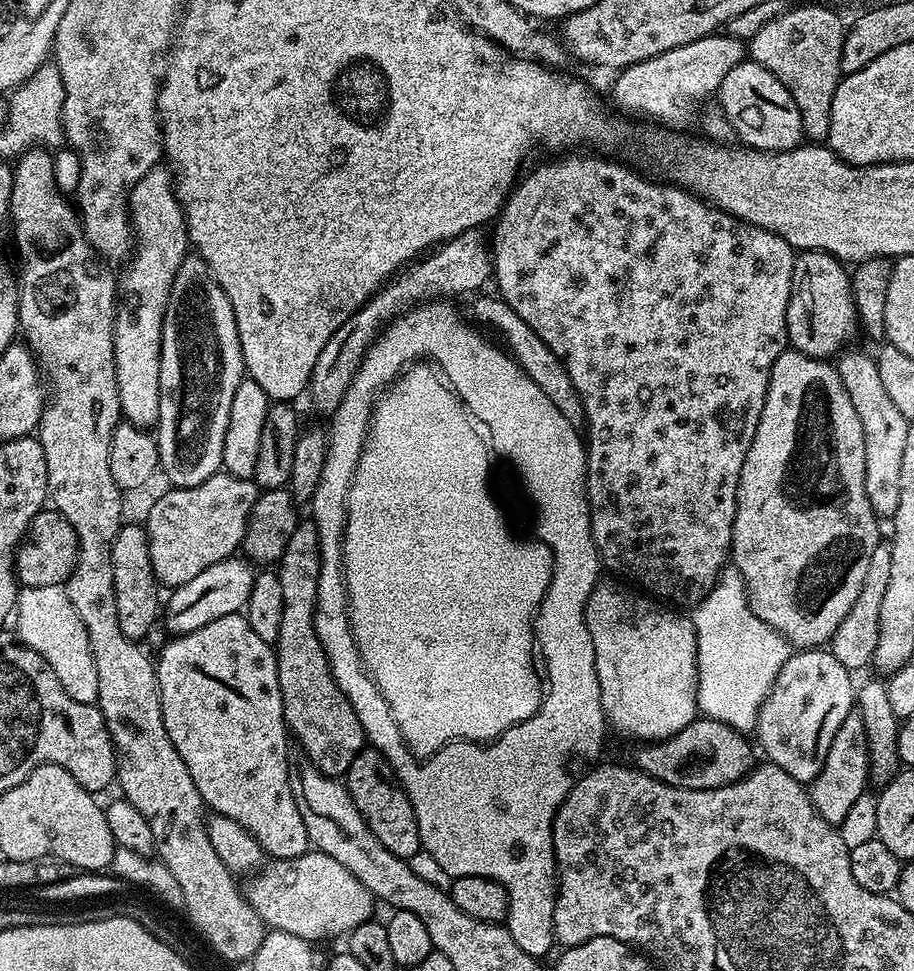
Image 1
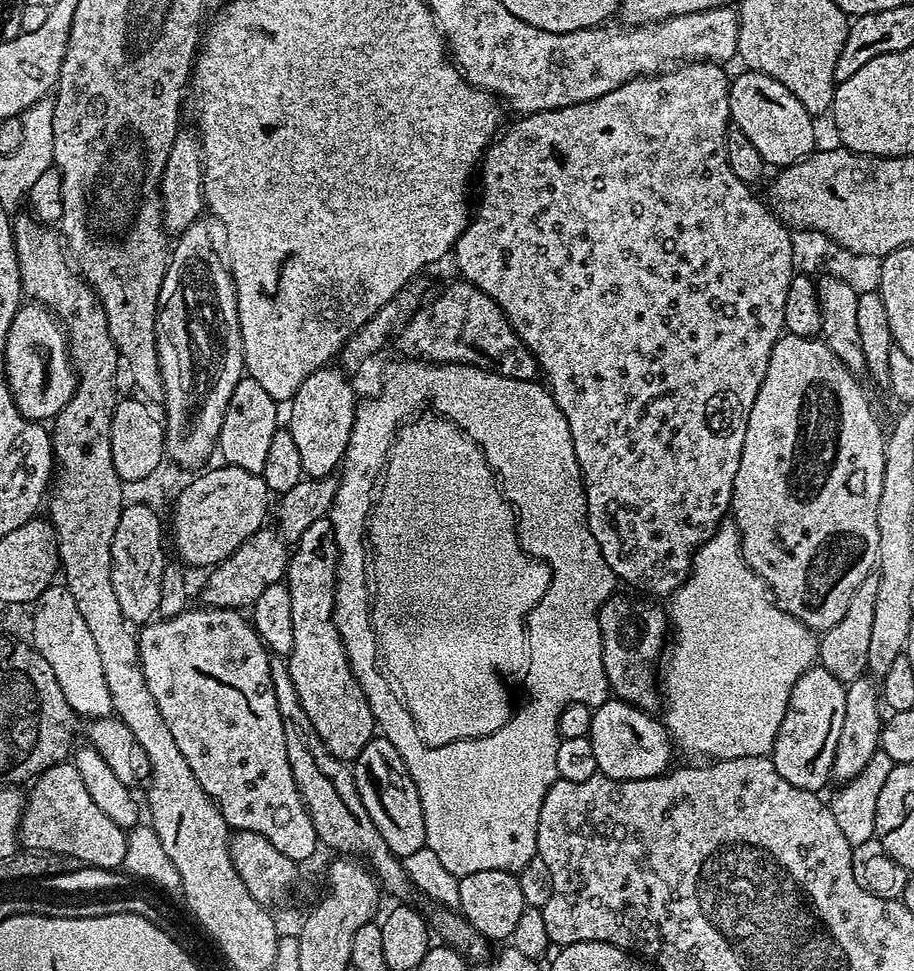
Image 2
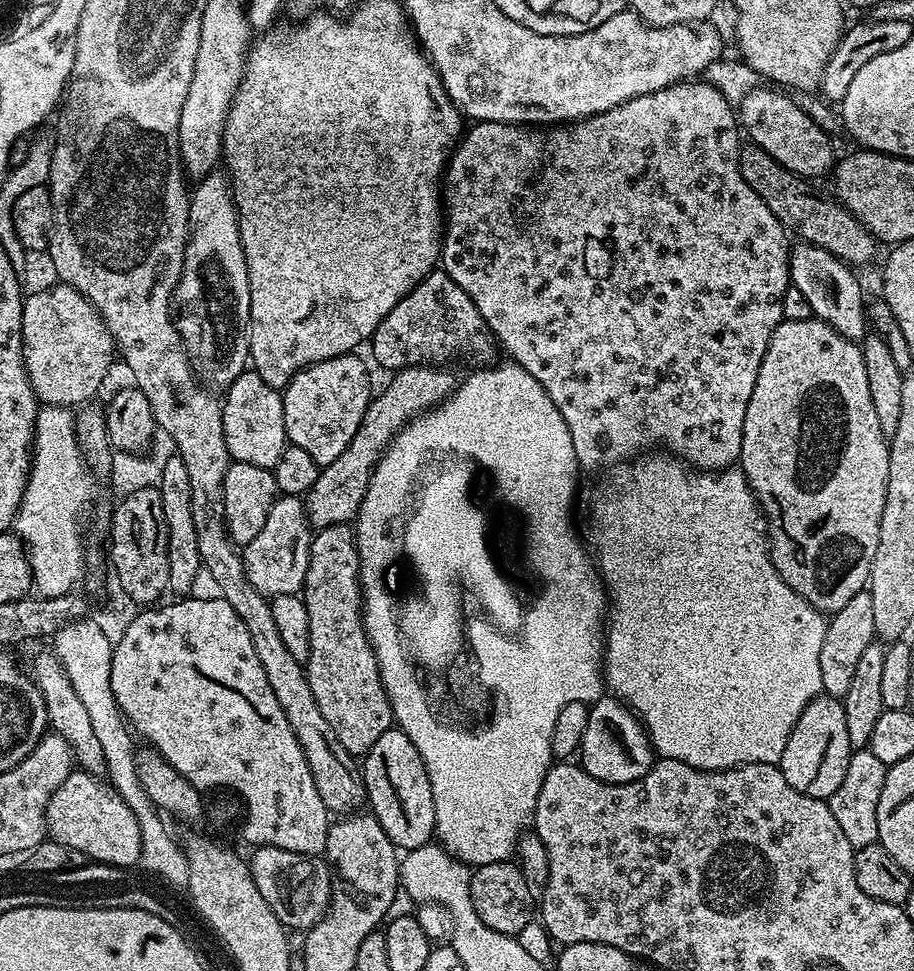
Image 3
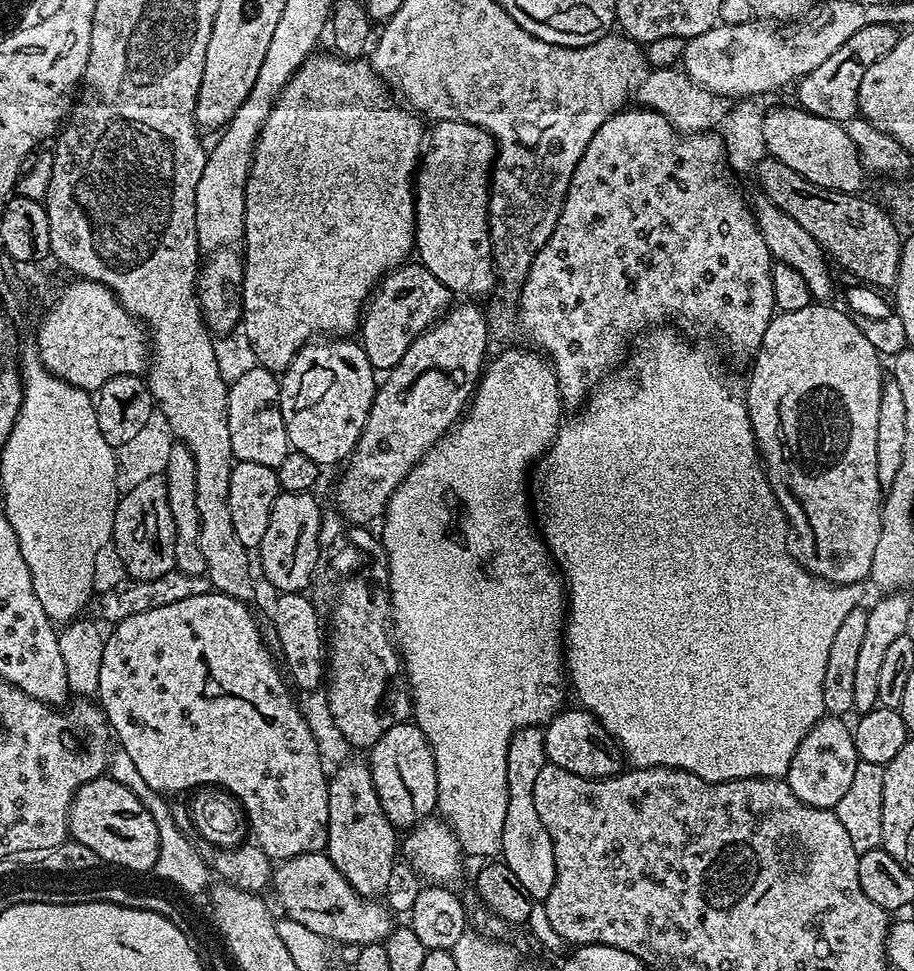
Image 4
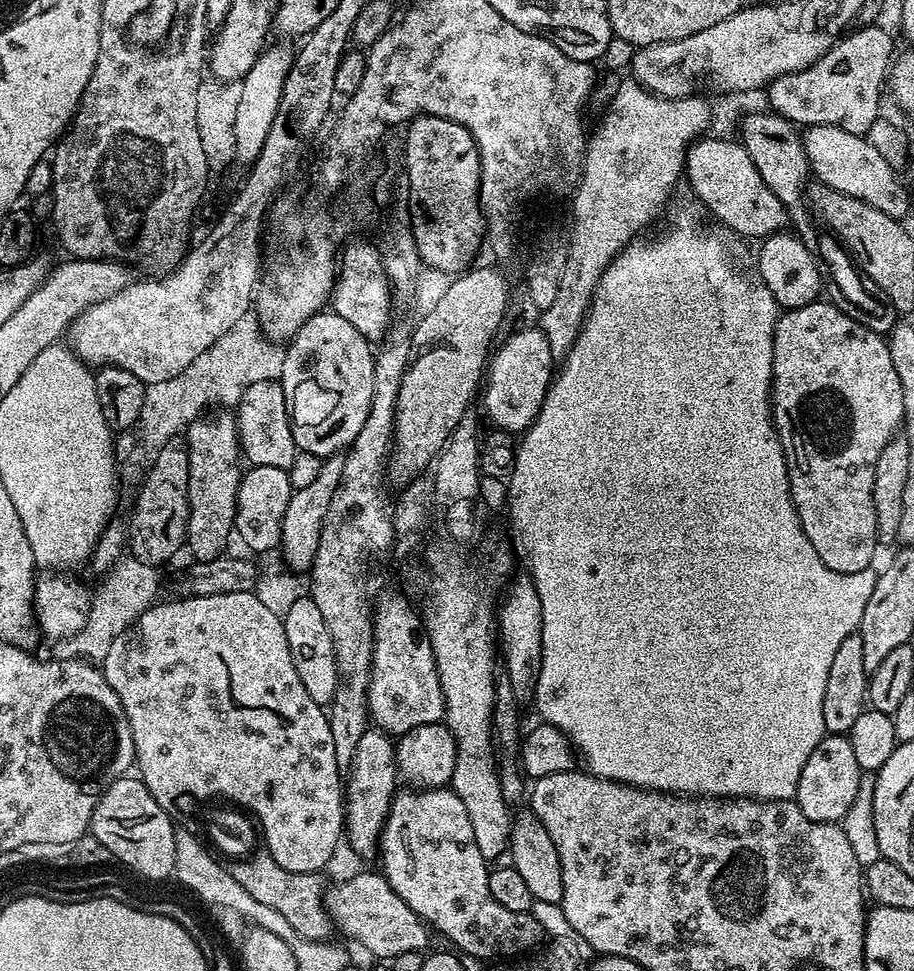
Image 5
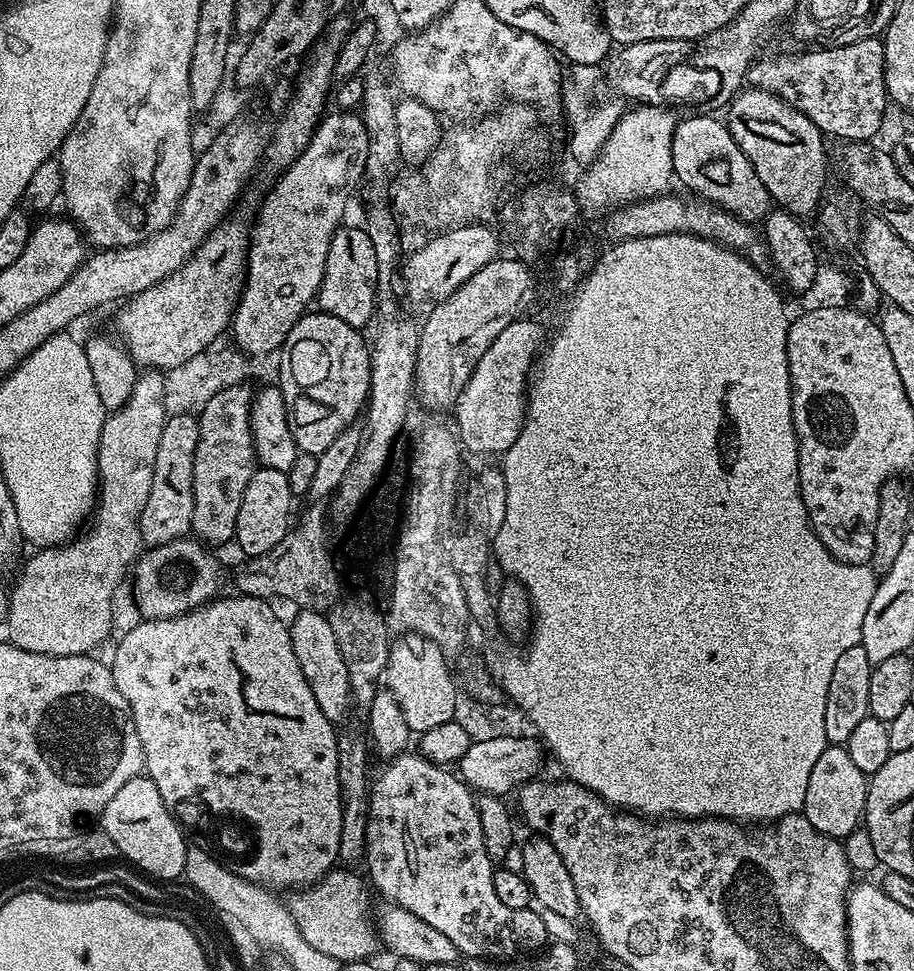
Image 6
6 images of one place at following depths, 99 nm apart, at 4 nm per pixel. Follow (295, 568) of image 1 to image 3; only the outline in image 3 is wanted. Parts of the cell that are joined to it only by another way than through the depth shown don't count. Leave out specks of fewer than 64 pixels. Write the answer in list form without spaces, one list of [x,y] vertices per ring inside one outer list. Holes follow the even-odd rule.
[[[331,524],[313,535],[302,599],[306,614],[310,614],[310,654],[306,661],[306,671],[310,690],[314,690],[314,702],[318,702],[318,710],[322,710],[322,718],[326,718],[328,731],[341,749],[349,757],[363,757],[370,750],[370,746],[374,746],[374,742],[378,742],[378,738],[382,738],[382,734],[386,734],[386,730],[393,727],[394,721],[386,690],[382,686],[382,678],[378,674],[374,650],[364,633],[360,559],[353,529],[348,524]]]

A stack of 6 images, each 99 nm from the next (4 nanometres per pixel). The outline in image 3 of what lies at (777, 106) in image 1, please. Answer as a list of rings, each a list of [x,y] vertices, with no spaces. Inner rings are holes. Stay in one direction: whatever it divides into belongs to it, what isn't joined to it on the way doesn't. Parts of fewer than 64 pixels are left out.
[[[757,86],[750,89],[739,101],[738,120],[748,131],[747,139],[798,176],[813,178],[822,175],[828,167],[829,171],[834,164],[830,136],[799,109],[788,94],[772,86],[766,87],[770,88]]]

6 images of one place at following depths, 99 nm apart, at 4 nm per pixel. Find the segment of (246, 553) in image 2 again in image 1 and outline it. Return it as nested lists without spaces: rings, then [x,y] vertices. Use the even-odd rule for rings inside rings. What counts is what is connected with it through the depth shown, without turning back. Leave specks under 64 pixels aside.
[[[229,558],[222,562],[214,562],[214,566],[202,570],[202,574],[198,574],[198,578],[190,578],[190,582],[171,589],[172,597],[169,600],[167,597],[162,608],[163,627],[176,636],[185,636],[194,630],[202,630],[202,626],[210,626],[210,622],[214,622],[214,618],[226,618],[226,614],[235,612],[243,613],[247,609],[248,599],[254,590],[256,574],[257,569],[244,558]]]

